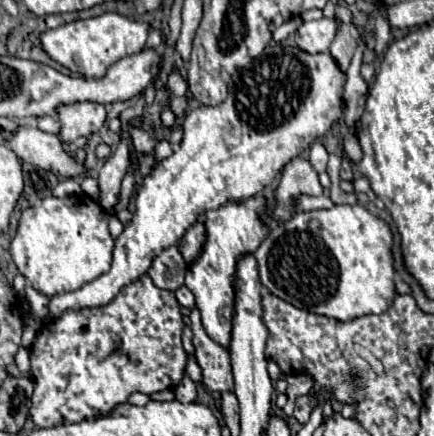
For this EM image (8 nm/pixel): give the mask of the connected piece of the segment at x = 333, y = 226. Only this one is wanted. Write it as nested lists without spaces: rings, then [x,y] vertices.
[[[333,205],[331,209],[301,211],[291,221],[277,225],[257,247],[255,259],[259,263],[261,283],[279,299],[305,309],[311,313],[335,317],[339,321],[349,321],[369,313],[383,313],[393,297],[393,255],[391,255],[393,235],[389,225],[371,215],[363,205]]]

